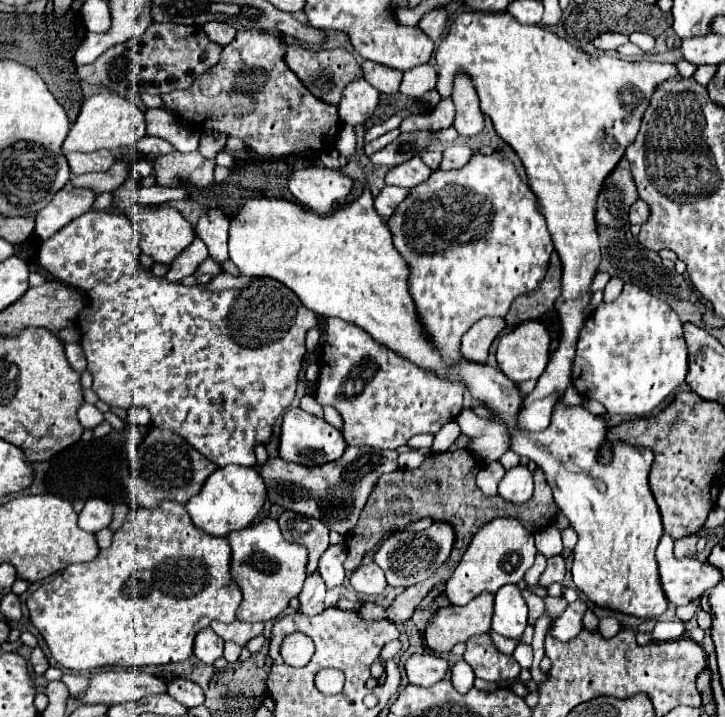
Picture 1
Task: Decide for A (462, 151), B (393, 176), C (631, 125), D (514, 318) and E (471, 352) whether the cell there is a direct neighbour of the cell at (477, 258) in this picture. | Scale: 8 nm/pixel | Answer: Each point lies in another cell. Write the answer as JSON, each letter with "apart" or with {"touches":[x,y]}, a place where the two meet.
{"A":{"touches":[456,168]},"B":{"touches":[423,181]},"C":{"touches":[542,214]},"D":{"touches":[533,289]},"E":{"touches":[472,325]}}

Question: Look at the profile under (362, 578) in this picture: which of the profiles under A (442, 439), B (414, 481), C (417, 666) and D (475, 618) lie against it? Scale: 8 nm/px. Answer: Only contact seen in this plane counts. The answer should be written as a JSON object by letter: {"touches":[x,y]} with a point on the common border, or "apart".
{"A":"apart","B":{"touches":[355,569]},"C":"apart","D":"apart"}

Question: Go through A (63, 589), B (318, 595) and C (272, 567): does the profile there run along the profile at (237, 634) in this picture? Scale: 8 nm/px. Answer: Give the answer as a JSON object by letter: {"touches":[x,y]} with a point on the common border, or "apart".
{"A":{"touches":[221,621]},"B":"apart","C":{"touches":[247,621]}}

